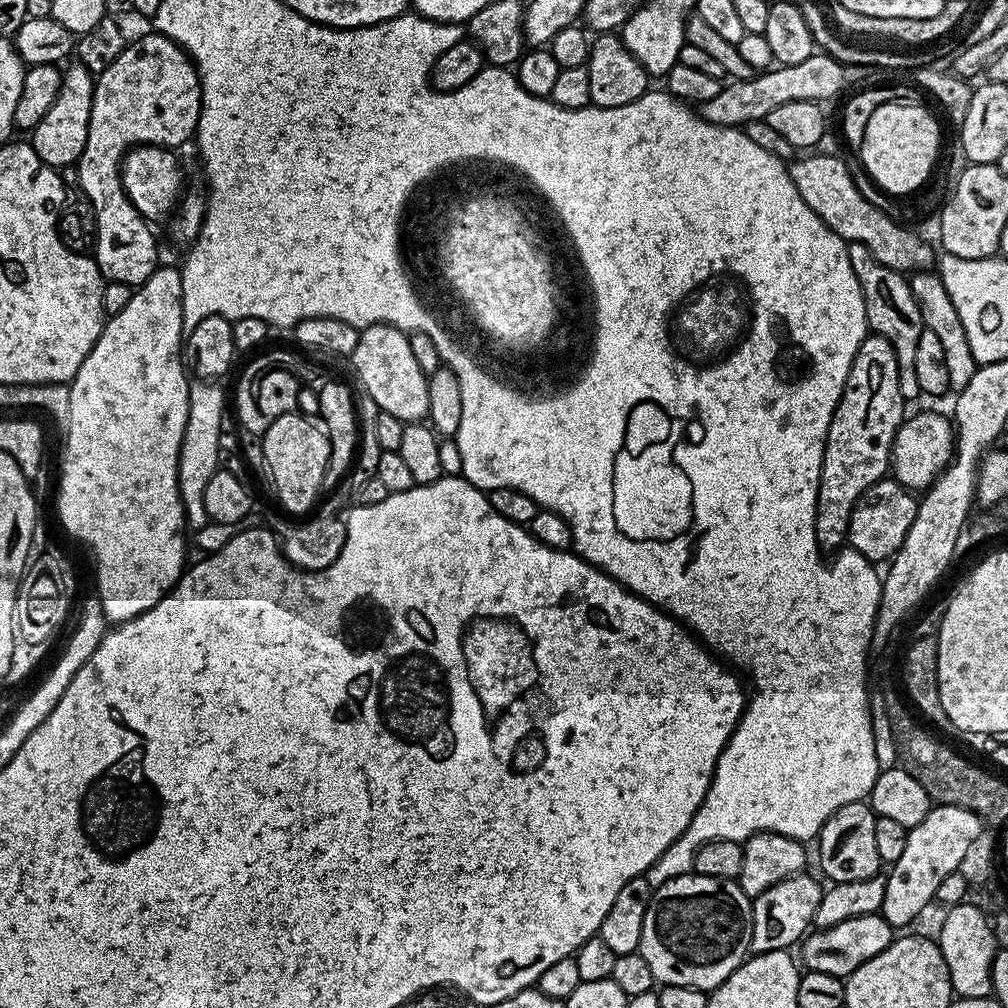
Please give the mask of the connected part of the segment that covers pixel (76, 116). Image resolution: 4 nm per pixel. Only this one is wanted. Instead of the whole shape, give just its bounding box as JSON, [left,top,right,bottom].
[30,62,96,170]

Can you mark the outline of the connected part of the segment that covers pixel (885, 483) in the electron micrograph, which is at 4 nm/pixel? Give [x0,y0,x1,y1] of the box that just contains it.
[847,478,917,561]

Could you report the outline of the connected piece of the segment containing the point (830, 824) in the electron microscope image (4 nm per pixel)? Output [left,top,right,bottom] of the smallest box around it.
[818,800,881,884]

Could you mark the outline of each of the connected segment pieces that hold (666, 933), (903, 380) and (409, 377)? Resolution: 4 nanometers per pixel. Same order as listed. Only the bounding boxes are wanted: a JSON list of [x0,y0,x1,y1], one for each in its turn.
[[638,874,752,993],[848,243,925,402],[350,324,430,422]]

